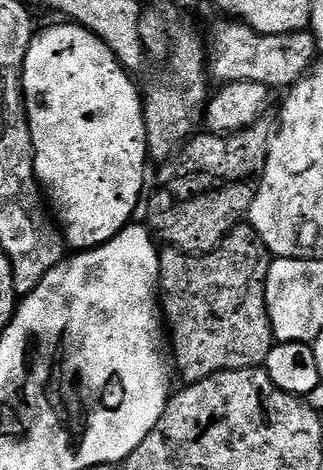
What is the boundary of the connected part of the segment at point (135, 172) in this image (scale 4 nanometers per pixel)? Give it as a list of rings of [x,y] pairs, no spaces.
[[[60,22],[53,28],[48,28],[45,32],[37,31],[32,37],[28,53],[24,59],[24,70],[22,73],[22,91],[24,93],[24,103],[28,113],[28,129],[32,135],[32,157],[34,158],[34,170],[37,181],[54,213],[55,223],[58,225],[67,247],[72,250],[87,250],[97,248],[100,244],[110,242],[113,238],[127,228],[132,216],[136,212],[136,207],[141,207],[144,192],[144,167],[150,164],[146,122],[144,121],[144,102],[141,89],[136,88],[136,84],[131,80],[129,69],[116,60],[116,56],[106,46],[106,42],[99,40],[89,29],[75,22]]]

